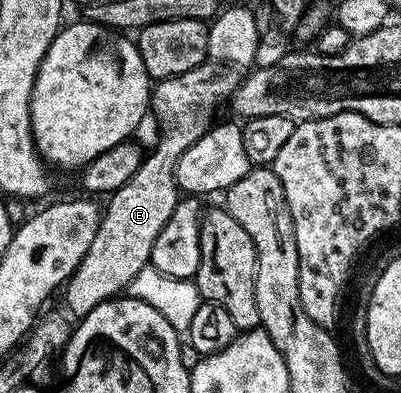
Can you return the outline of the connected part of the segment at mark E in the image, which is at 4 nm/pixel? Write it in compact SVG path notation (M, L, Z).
M204 62L185 74L177 74L173 78L158 81L152 87L149 112L152 117L155 115L159 119L159 122L157 121L158 139L150 151L144 155L141 166L137 166L137 174L133 174L133 178L129 178L125 186L110 193L108 200L111 201L108 202L107 208L105 204L105 211L100 215L97 234L93 234L93 242L89 242L89 250L85 258L81 258L77 270L65 285L67 308L75 315L75 318L88 316L99 304L105 303L106 300L114 300L120 294L126 293L130 289L133 278L137 278L137 274L141 274L141 270L150 265L153 242L157 242L157 234L161 234L165 222L169 222L169 214L173 214L173 210L181 199L181 193L175 181L177 162L181 154L185 154L185 150L189 150L189 146L193 146L193 142L197 142L197 138L201 138L208 128L212 127L211 115L222 104L224 106L230 101L240 81L240 73L227 64Z

